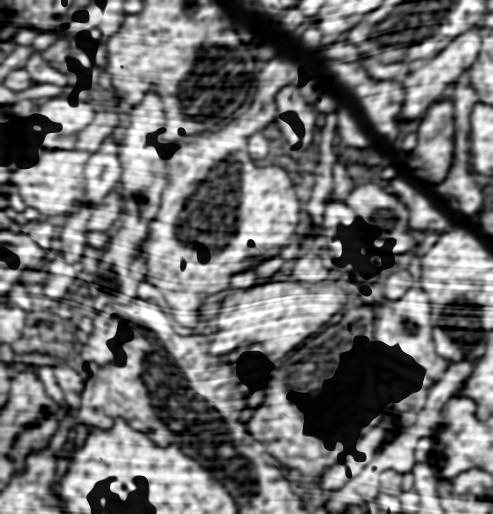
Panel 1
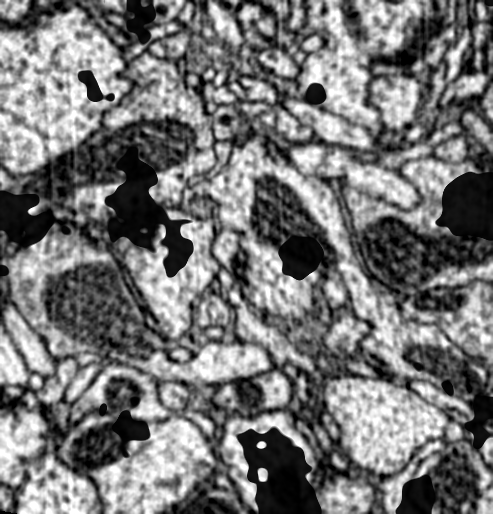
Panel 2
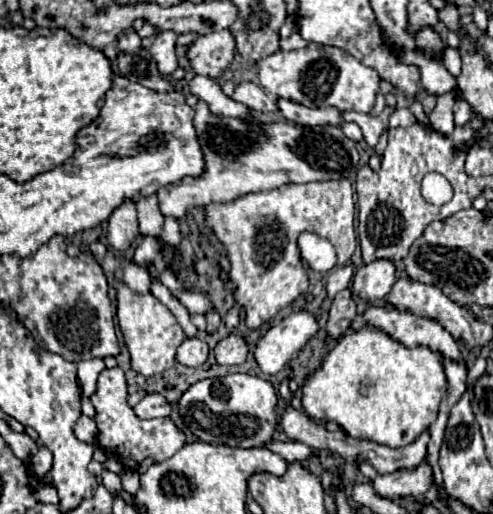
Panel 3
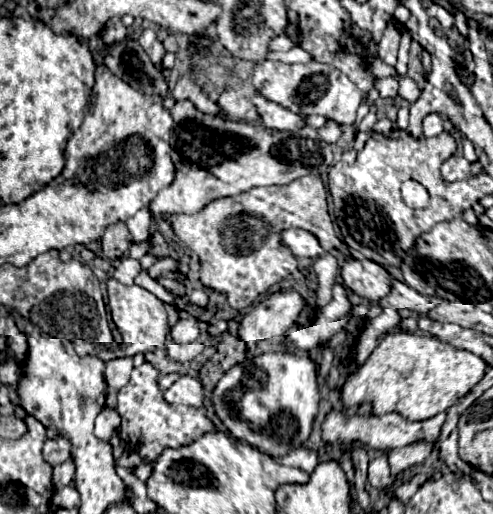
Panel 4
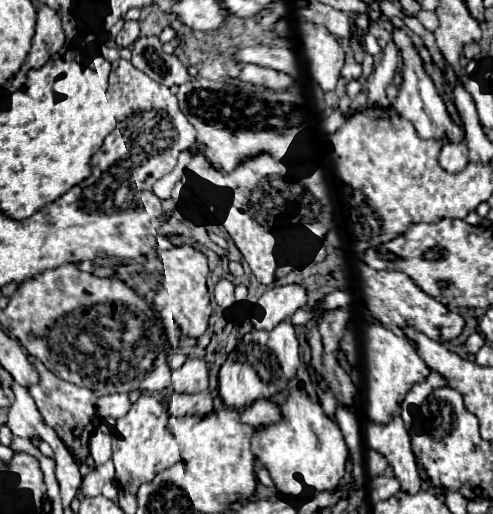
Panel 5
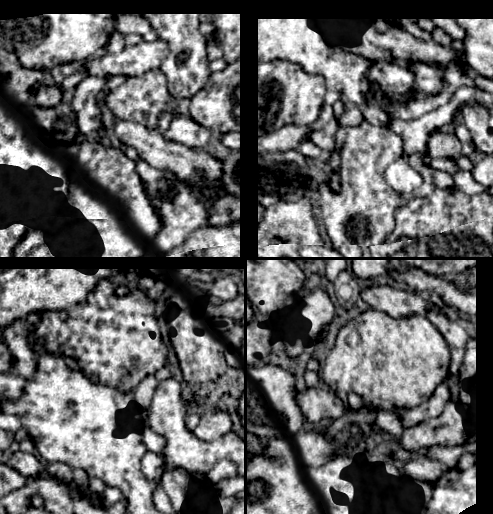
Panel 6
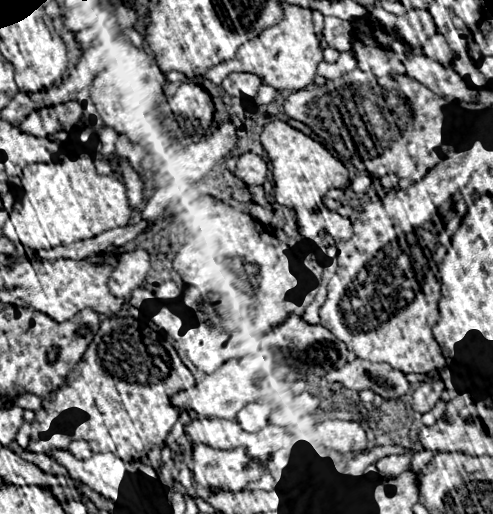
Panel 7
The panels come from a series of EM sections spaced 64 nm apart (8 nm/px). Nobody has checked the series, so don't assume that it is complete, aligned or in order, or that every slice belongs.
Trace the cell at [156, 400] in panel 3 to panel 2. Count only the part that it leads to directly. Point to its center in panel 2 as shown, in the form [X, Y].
[175, 395]

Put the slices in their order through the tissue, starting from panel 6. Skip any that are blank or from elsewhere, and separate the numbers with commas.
6, 3, 4, 5, 7, 1, 2

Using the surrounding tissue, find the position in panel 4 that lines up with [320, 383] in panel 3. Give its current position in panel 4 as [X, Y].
[363, 366]

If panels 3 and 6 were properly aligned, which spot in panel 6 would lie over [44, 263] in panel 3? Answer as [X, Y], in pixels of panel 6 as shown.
[93, 309]

